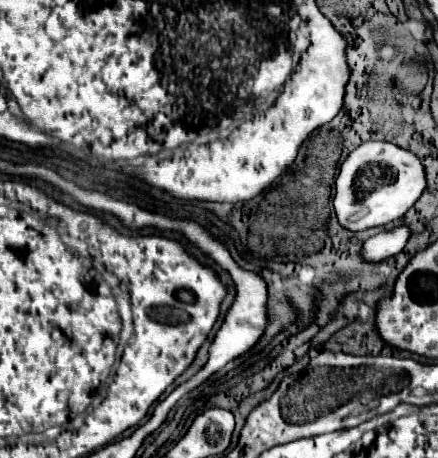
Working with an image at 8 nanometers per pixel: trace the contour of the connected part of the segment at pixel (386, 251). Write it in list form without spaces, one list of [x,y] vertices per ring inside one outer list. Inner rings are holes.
[[[402,223],[394,229],[386,229],[378,235],[372,235],[362,243],[360,259],[364,263],[382,263],[382,261],[398,255],[400,251],[404,251],[404,245],[410,239],[410,235],[412,235],[412,231],[406,223]]]

